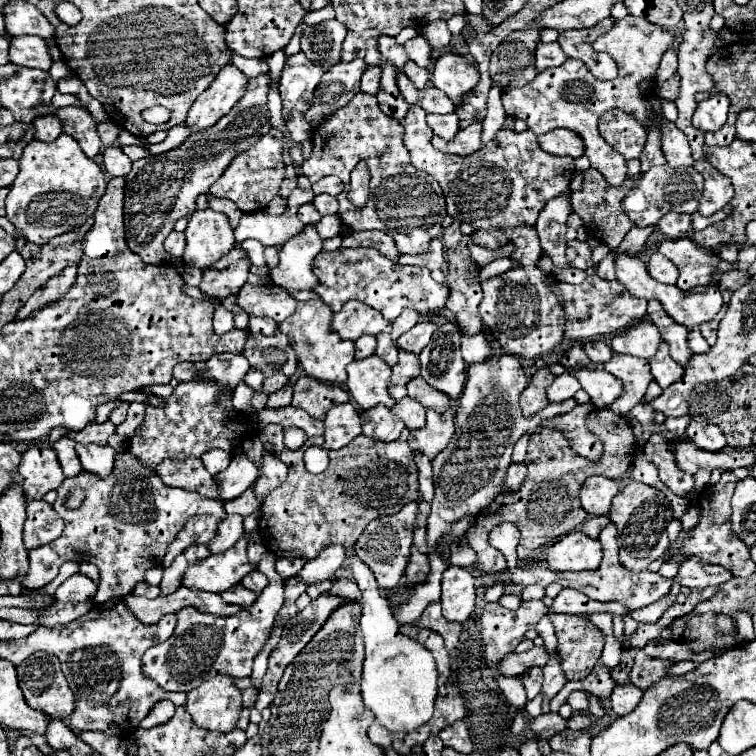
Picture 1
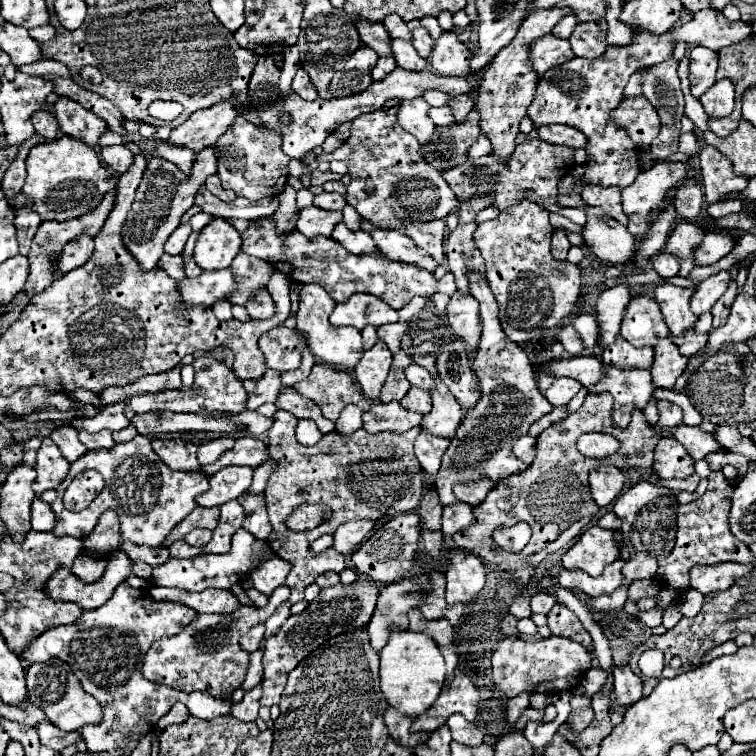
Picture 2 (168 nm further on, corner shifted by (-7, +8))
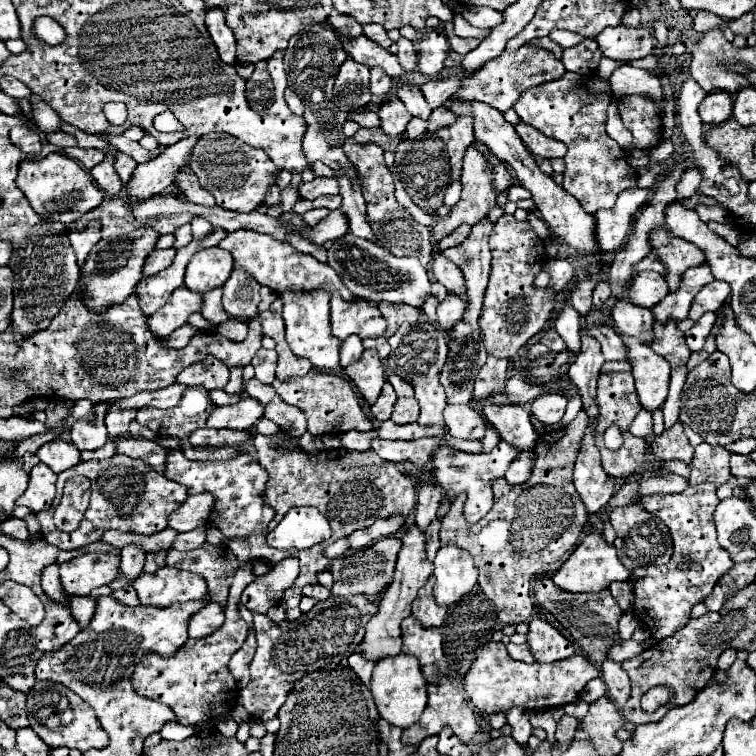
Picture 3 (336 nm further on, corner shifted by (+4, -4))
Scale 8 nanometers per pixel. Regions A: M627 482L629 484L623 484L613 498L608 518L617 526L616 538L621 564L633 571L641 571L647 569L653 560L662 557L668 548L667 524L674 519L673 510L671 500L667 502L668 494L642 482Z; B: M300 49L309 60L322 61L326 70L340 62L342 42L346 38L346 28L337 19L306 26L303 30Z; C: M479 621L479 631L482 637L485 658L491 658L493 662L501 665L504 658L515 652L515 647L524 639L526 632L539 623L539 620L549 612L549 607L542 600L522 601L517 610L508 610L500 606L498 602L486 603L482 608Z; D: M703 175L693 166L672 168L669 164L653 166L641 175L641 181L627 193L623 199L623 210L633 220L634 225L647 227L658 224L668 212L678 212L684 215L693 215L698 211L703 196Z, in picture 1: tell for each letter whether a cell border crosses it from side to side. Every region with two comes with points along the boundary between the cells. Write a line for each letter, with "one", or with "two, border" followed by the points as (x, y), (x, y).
A: one
B: one
C: one
D: one

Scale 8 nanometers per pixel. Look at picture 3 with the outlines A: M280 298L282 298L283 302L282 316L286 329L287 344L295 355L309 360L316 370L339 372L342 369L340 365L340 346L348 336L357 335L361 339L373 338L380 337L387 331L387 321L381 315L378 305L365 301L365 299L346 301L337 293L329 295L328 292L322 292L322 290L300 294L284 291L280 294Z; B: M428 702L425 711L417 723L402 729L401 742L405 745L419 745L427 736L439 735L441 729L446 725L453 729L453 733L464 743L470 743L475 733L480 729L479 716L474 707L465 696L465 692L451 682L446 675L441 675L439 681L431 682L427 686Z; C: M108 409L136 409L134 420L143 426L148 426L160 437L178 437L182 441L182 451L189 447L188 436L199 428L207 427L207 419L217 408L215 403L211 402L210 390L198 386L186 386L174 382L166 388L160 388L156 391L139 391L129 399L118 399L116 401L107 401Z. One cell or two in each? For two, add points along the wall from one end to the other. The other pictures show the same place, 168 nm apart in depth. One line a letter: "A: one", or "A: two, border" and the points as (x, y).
A: two, border (331, 295), (329, 299), (330, 331), (341, 341)
B: one
C: two, border (186, 386), (180, 399), (173, 407), (155, 408), (148, 406), (137, 410)

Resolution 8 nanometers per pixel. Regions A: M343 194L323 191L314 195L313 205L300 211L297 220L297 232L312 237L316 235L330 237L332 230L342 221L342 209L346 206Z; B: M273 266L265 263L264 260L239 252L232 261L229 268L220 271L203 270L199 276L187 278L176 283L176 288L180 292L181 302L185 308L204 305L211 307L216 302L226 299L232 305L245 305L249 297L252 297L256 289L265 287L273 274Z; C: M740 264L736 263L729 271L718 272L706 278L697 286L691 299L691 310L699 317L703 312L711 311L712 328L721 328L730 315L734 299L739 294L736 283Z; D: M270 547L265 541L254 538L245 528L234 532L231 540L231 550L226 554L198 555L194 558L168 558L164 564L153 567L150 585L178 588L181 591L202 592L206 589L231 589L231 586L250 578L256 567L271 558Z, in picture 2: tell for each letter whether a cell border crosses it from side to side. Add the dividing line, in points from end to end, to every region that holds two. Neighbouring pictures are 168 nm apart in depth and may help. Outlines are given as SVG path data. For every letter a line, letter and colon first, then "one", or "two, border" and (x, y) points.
A: two, border (313, 205), (323, 209), (338, 209), (340, 211)
B: two, border (229, 267), (236, 286), (225, 298)
C: two, border (729, 270), (730, 280), (728, 286), (725, 292), (711, 306), (711, 310)
D: one

